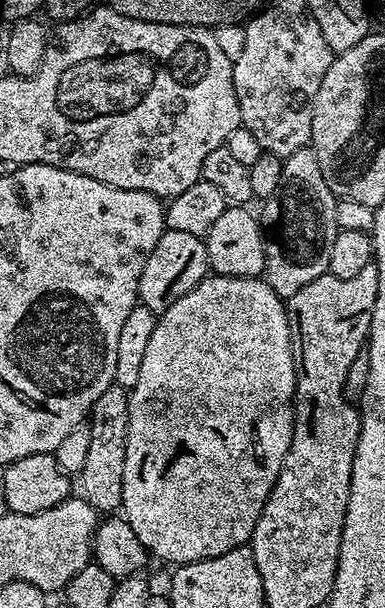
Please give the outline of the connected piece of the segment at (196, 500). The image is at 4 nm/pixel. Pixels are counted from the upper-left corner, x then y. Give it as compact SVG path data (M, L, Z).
M211 273L202 279L196 288L189 290L180 300L176 300L170 307L158 314L158 323L156 328L152 328L152 336L148 340L148 349L144 352L144 361L140 368L140 377L136 379L136 384L128 391L130 399L128 400L128 436L126 437L126 451L124 452L124 496L122 497L121 513L126 522L136 532L140 544L151 555L163 558L166 562L181 564L183 562L195 562L196 560L208 560L220 556L224 552L234 550L238 546L247 545L256 528L256 520L260 520L260 512L276 484L276 476L280 476L280 468L284 464L284 456L292 444L292 432L294 431L294 350L290 346L290 329L286 319L286 303L278 297L273 288L268 285L265 277L257 278L233 278L227 274Z

